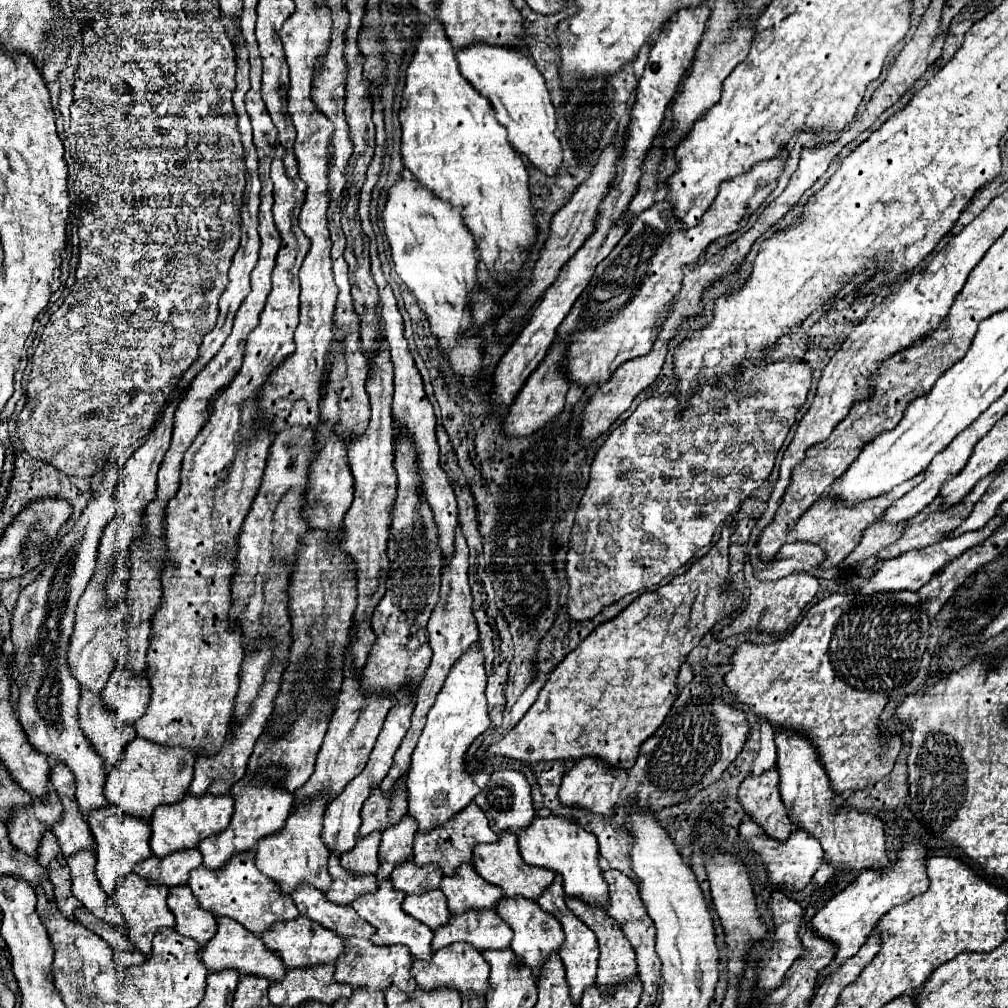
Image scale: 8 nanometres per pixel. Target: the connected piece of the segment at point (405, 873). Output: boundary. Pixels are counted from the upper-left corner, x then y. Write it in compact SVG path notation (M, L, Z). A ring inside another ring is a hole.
M408 861L392 871L390 881L396 891L402 891L406 895L422 895L424 891L438 889L442 877L444 875L436 865L416 867L412 861Z

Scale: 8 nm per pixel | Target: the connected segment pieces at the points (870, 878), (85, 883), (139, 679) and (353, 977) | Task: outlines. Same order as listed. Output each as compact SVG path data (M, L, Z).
M906 843L898 855L898 861L894 867L884 871L882 875L876 871L862 871L854 883L850 883L844 891L834 895L824 907L816 911L816 915L810 919L810 927L816 935L822 939L828 939L838 947L836 957L830 961L830 965L820 973L818 983L822 983L828 977L828 969L838 969L846 959L856 955L856 951L866 943L868 935L876 927L878 919L888 913L896 905L904 905L912 897L924 893L928 889L928 877L926 877L926 847L920 843Z
M80 851L68 859L68 867L72 873L72 895L98 919L118 929L126 929L124 915L120 915L120 909L100 889L94 865L94 851Z
M118 665L100 697L106 711L120 717L122 723L134 723L144 715L150 699L146 671L142 675L134 675L128 665Z
M344 939L344 955L340 955L336 963L334 979L338 983L348 983L354 989L364 987L370 991L386 991L390 987L396 987L398 991L410 991L414 995L416 981L412 979L412 955L408 947L404 945L390 945L390 947L378 947L372 941L366 939Z

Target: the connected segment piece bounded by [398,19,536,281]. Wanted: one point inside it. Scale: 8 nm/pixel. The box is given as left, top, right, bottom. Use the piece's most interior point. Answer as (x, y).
(451, 141)

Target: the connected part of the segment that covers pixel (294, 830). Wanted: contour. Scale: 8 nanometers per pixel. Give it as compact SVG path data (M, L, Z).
M316 797L310 803L304 803L296 811L292 809L290 817L286 819L284 829L258 843L256 859L254 859L256 867L260 873L270 877L278 885L282 895L290 897L296 891L296 887L300 887L304 883L320 889L322 893L326 893L328 887L332 885L332 877L328 875L330 851L324 847L324 843L320 839L324 809L326 809L326 803L320 797Z

